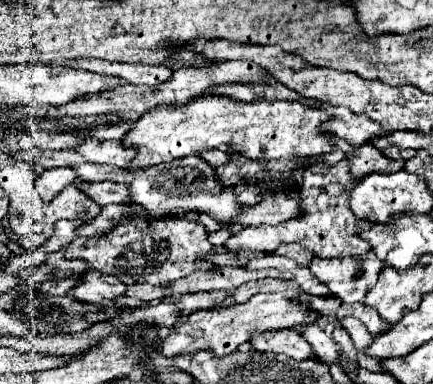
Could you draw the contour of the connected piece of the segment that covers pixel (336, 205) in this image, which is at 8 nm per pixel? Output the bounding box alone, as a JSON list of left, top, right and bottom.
[227,160,371,258]

